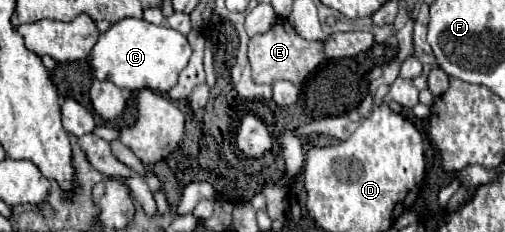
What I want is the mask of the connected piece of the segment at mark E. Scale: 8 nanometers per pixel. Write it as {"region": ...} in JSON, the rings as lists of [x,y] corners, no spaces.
{"region":[[[276,18],[276,24],[258,36],[252,36],[248,42],[248,62],[252,66],[254,84],[274,84],[278,80],[288,80],[296,86],[326,58],[324,42],[304,40],[286,18]]]}

